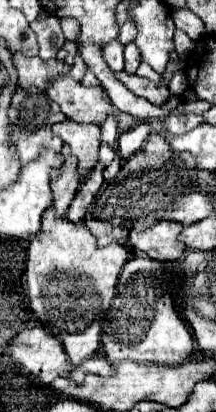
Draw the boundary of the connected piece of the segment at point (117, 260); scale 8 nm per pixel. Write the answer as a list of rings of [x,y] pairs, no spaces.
[[[54,209],[42,217],[42,231],[38,239],[30,239],[28,247],[28,297],[30,307],[44,327],[62,341],[68,357],[74,363],[90,359],[100,347],[100,315],[110,307],[116,293],[118,275],[128,261],[126,247],[110,243],[100,251],[94,235],[86,225],[74,225],[58,219]]]

